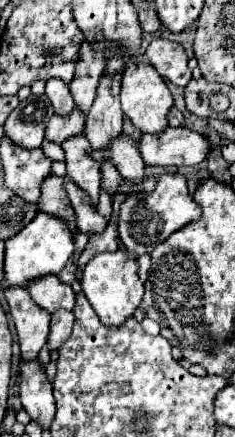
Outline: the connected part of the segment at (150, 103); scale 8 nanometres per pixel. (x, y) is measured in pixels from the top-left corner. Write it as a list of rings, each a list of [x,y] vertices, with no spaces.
[[[136,57],[136,59],[128,59],[126,61],[124,73],[122,73],[120,101],[122,101],[124,115],[128,115],[132,125],[136,129],[140,129],[142,133],[150,133],[150,135],[158,137],[168,127],[168,113],[174,107],[172,93],[166,87],[164,79],[158,75],[158,71],[150,63],[146,63],[144,57]]]

